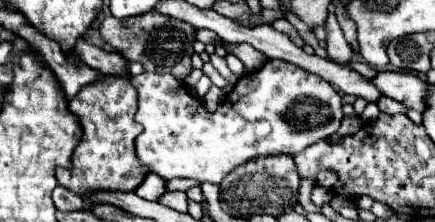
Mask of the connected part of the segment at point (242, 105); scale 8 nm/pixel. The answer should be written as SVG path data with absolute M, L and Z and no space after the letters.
M269 60L261 70L247 72L245 78L241 76L215 114L207 112L203 104L197 104L197 98L189 90L185 90L183 82L179 82L171 74L141 72L139 76L131 78L131 84L139 92L139 110L135 114L135 120L143 126L143 132L135 140L137 156L151 172L167 180L195 178L199 182L219 184L227 172L251 158L299 154L307 146L335 134L343 118L341 96L329 82L325 82L317 74L309 74L307 70L281 60Z

